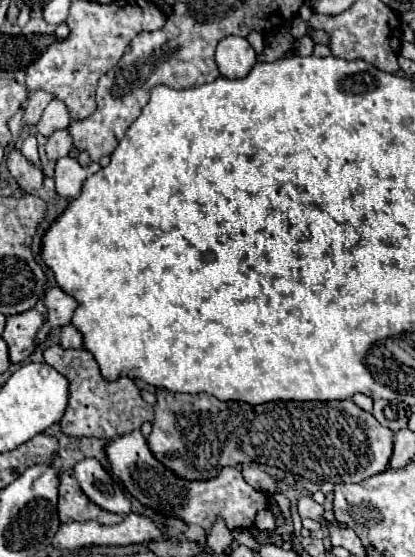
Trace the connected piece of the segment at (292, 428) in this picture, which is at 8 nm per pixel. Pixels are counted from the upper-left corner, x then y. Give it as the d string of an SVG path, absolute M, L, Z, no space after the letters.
M156 389L154 415L154 429L148 437L152 453L190 481L212 479L226 465L264 463L316 483L360 483L388 469L394 447L394 433L384 429L372 413L354 405L352 399L250 405L220 401L208 393L188 395Z

